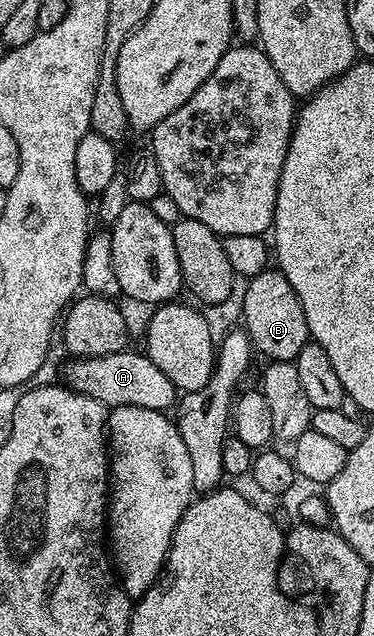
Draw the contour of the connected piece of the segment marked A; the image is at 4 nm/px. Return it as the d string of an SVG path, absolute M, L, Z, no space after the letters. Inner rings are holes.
M123 351L103 357L75 357L67 360L65 384L77 393L96 399L101 405L127 405L141 409L169 410L175 404L176 390L172 379L152 363L145 352ZM175 396L175 397L174 397Z

